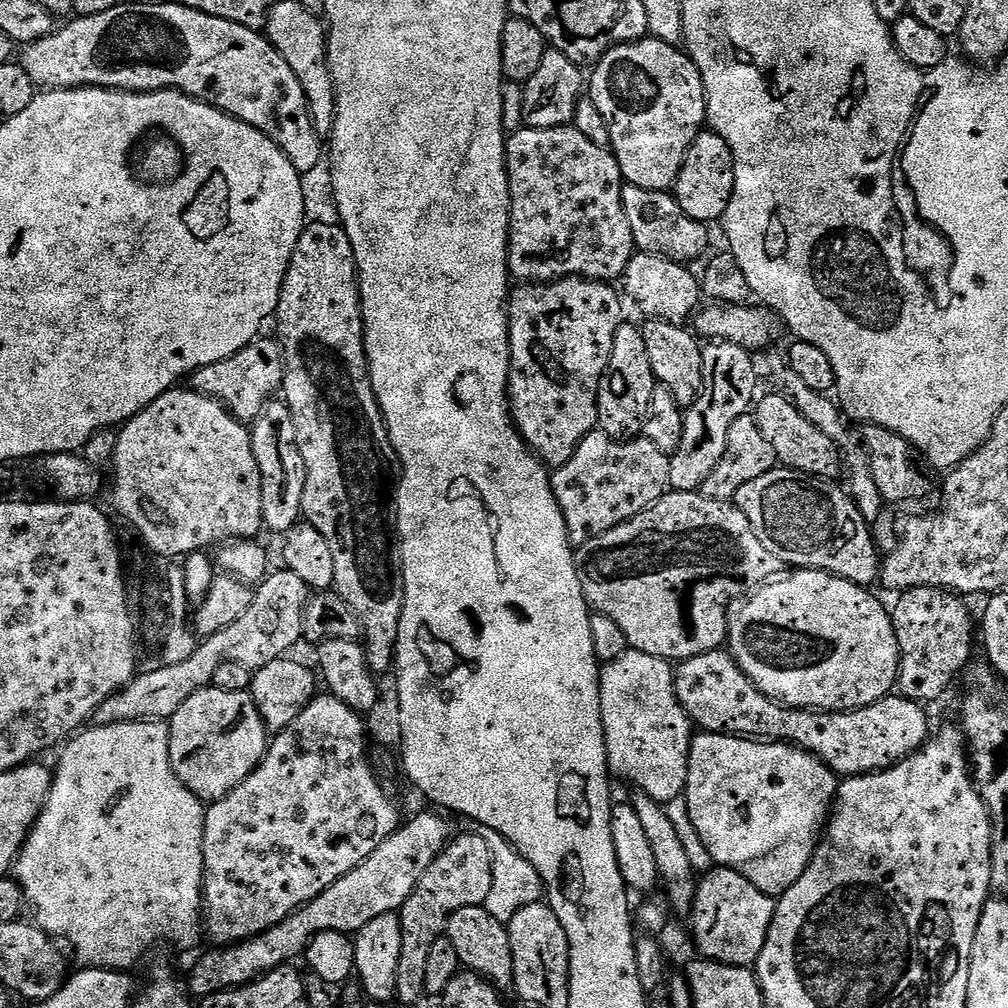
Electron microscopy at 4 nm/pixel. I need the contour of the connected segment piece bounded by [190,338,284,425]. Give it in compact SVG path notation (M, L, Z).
M264 339L253 340L238 350L238 354L222 362L210 362L210 366L202 366L190 377L191 387L195 391L221 401L234 418L247 425L260 417L264 407L281 391L284 383L284 349L275 339Z

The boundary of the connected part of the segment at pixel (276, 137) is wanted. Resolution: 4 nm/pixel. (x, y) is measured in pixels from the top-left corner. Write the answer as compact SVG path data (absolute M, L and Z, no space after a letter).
M118 2L114 6L114 10L106 10L102 14L90 14L89 16L76 16L69 19L68 25L57 27L46 38L42 38L33 44L23 45L21 54L19 53L18 62L26 70L26 74L30 74L32 81L38 86L45 89L53 88L118 88L122 92L181 92L184 96L193 96L196 100L200 100L203 104L214 106L218 110L222 110L226 114L230 114L234 119L246 122L250 126L254 126L258 130L262 130L262 134L266 134L276 143L282 150L282 154L286 154L286 158L290 158L290 162L294 166L294 170L301 174L312 172L320 164L320 159L325 159L326 144L322 141L321 133L316 131L312 116L308 112L308 103L306 102L306 94L302 90L302 82L298 82L298 78L294 78L294 70L290 70L286 58L282 58L282 54L278 54L278 50L274 50L274 46L264 35L263 31L255 28L247 28L238 22L230 22L226 18L214 18L210 14L206 14L202 10L194 10L190 6L182 6L178 2L172 4L124 4Z

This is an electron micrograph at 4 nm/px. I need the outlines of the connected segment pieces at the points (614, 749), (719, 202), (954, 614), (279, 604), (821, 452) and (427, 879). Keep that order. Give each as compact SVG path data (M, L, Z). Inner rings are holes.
M631 650L623 652L618 658L607 661L600 670L600 709L602 710L602 726L606 738L606 750L608 751L608 770L613 777L625 780L633 784L633 789L645 792L650 798L654 798L659 804L671 805L671 800L680 800L684 795L684 787L688 781L688 759L690 758L690 746L694 735L694 725L689 720L684 707L678 702L676 693L676 674L673 665L662 658L654 658L654 654L642 654Z
M702 130L686 150L684 161L680 163L680 173L676 175L674 195L678 206L690 214L690 218L705 222L723 221L726 206L734 194L734 154L730 146L711 130Z
M909 588L899 593L897 600L900 601L896 605L891 605L890 615L900 647L899 695L921 702L936 700L955 682L956 675L960 671L961 675L969 667L968 659L972 656L972 616L963 604L965 601L946 588Z
M287 570L279 571L273 571L260 581L250 602L250 610L246 610L246 614L242 614L242 618L238 618L238 622L226 626L226 630L218 630L218 634L203 637L202 642L197 643L194 654L190 654L190 658L186 658L186 662L161 663L160 668L154 669L153 672L141 671L133 676L132 681L125 688L115 692L110 698L106 698L106 702L102 702L102 706L98 706L94 717L95 723L101 725L125 724L135 720L171 721L172 715L178 710L178 706L182 706L182 702L186 702L186 698L190 698L190 694L211 685L214 670L218 670L218 666L222 666L222 662L242 662L242 666L255 670L266 666L270 662L287 657L291 653L288 651L296 643L301 643L304 635L302 618L308 605L310 589L306 586L306 582L302 582L302 578L298 578L298 574Z
M783 394L777 396L761 395L754 404L754 415L758 422L758 430L762 430L762 438L774 448L777 461L783 467L793 468L811 476L836 478L842 472L842 453L836 443L814 422L810 422L792 405L791 400Z
M472 830L465 836L453 835L447 846L430 862L430 868L414 886L410 898L398 913L402 922L402 958L398 958L398 982L396 1000L404 1004L416 1004L425 999L426 954L439 936L445 935L448 919L466 906L483 906L494 882L494 862L490 858L490 846L479 831Z

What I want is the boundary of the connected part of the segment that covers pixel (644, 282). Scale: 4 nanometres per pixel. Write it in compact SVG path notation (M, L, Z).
M637 251L630 258L622 277L623 291L636 303L641 317L665 320L671 324L687 325L695 317L702 304L702 293L697 273L691 267L655 256L649 252Z

